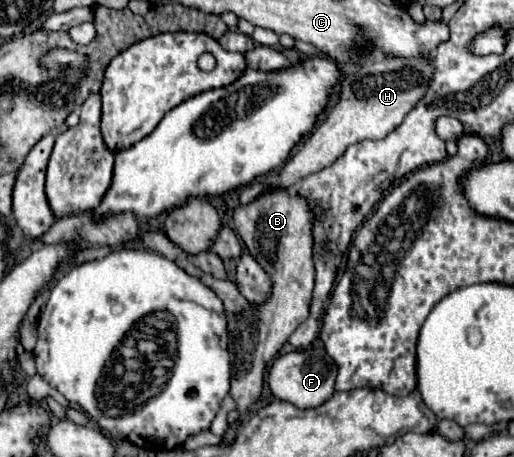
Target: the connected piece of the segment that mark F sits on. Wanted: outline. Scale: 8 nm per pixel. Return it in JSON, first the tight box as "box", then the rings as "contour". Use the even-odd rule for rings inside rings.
{"box":[267,346,337,408],"contour":[[[315,346],[309,350],[297,350],[275,358],[275,362],[269,368],[267,382],[275,398],[291,402],[297,408],[315,408],[333,396],[335,376],[337,376],[337,366],[333,364],[333,360],[329,360],[327,352],[321,346]]]}

